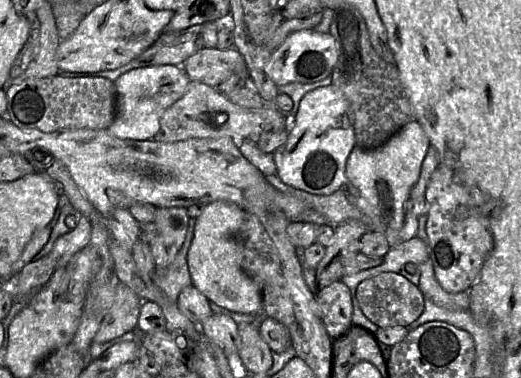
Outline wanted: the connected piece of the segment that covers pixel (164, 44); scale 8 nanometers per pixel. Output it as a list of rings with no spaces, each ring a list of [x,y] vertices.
[[[193,25],[177,31],[165,29],[151,47],[123,66],[99,72],[83,72],[84,75],[66,77],[101,77],[114,83],[119,76],[132,69],[161,65],[181,66],[197,51],[194,42],[201,33],[202,27],[203,25]]]

